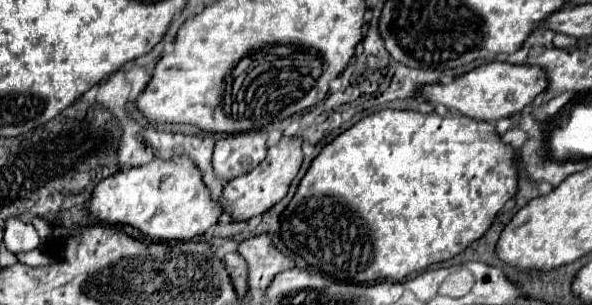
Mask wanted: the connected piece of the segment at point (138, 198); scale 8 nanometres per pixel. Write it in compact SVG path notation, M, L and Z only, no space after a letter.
M190 157L154 159L142 167L122 169L102 181L88 207L90 215L108 225L128 223L152 239L180 239L188 241L204 235L208 227L216 225L224 213L222 203L210 197L210 189L202 181L202 173Z

